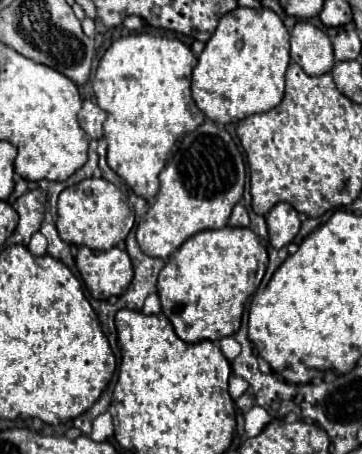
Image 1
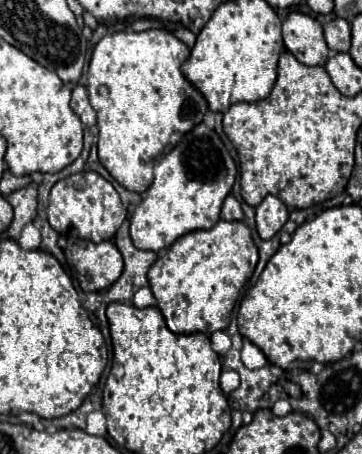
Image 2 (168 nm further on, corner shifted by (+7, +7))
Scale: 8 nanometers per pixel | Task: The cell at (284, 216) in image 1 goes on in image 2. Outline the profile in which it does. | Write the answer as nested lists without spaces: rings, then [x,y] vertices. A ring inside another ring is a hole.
[[[268,195],[256,207],[256,229],[262,239],[272,239],[286,221],[288,221],[288,209],[274,195]]]

